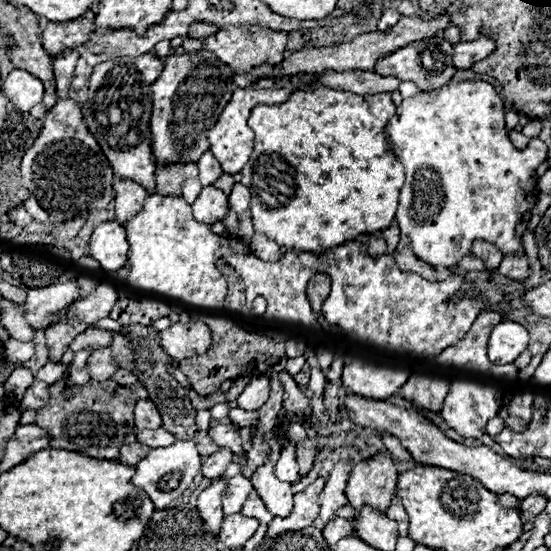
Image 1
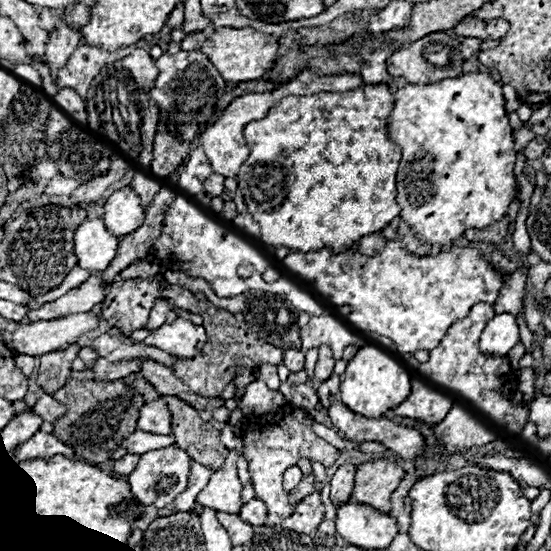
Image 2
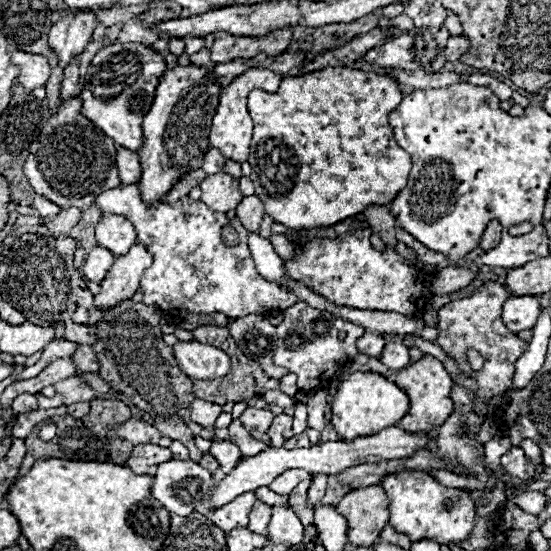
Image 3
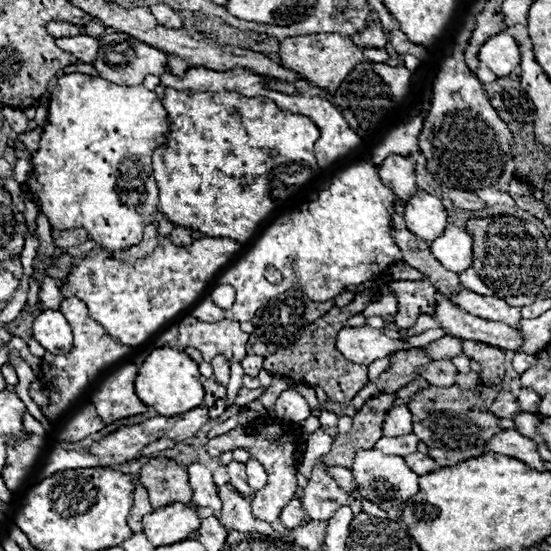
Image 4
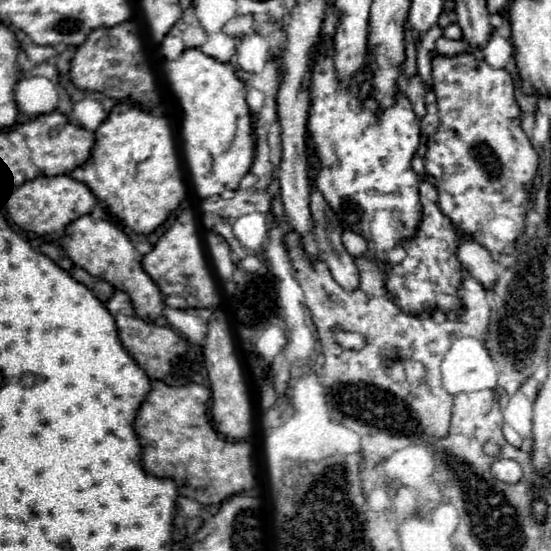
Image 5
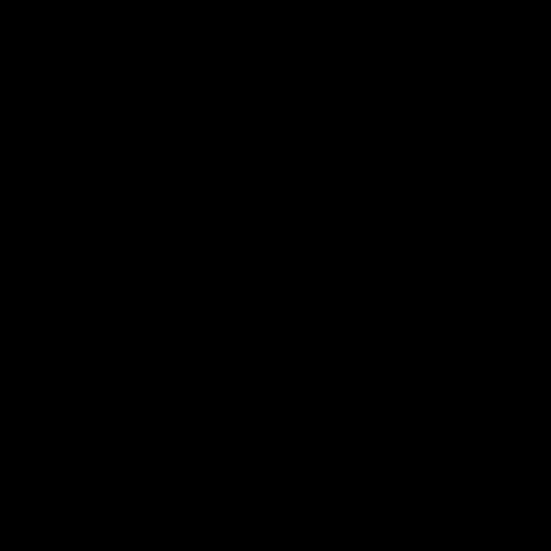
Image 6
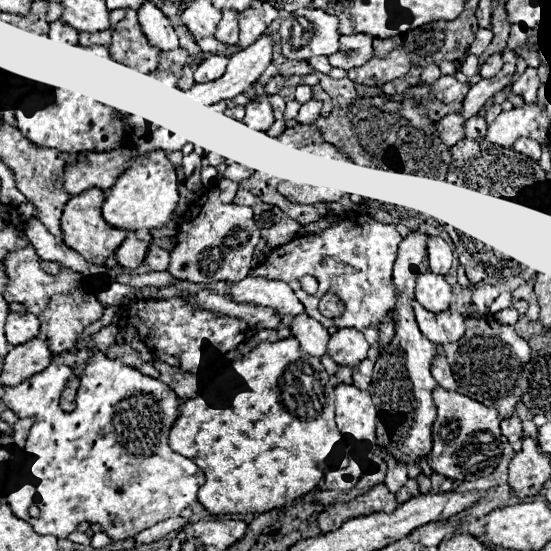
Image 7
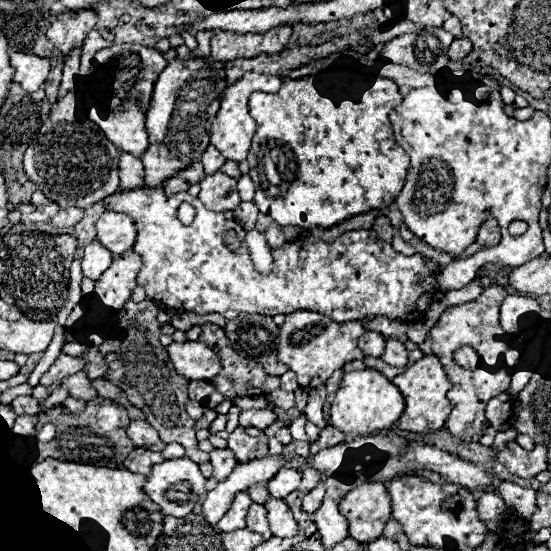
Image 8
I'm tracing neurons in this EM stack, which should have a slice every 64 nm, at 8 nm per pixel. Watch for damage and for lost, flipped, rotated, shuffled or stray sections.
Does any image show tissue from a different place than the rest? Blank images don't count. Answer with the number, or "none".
5

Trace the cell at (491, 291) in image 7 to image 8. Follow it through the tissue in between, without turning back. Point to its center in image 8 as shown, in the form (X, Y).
(70, 217)

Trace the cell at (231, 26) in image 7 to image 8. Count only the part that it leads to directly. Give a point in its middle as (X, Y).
(256, 519)

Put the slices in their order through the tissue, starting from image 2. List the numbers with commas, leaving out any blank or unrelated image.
2, 4, 1, 8, 3, 7

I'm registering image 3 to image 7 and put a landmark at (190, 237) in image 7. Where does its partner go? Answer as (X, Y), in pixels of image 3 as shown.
(333, 356)

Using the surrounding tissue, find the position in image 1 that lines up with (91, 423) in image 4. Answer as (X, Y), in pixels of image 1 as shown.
(446, 418)

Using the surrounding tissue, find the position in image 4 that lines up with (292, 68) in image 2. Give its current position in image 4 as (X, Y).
(266, 70)

